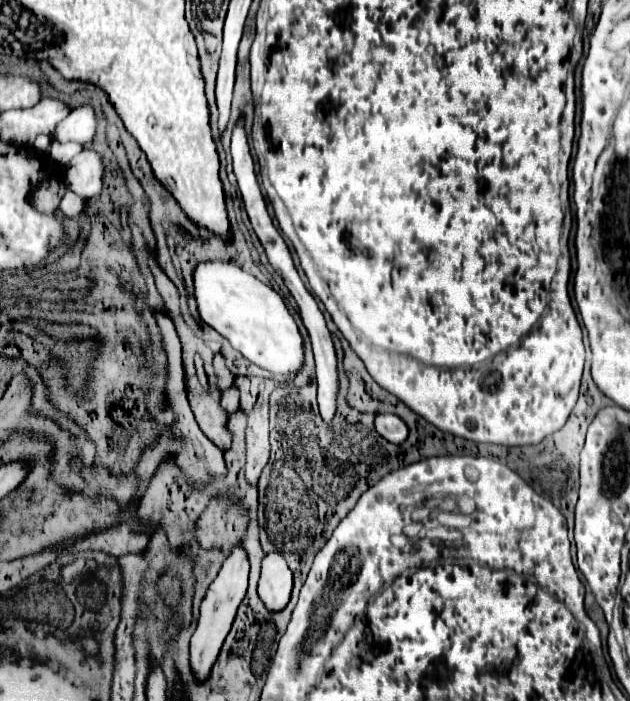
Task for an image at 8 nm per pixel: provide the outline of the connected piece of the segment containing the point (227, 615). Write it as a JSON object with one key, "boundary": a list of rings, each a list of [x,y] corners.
{"boundary":[[[238,543],[234,545],[234,549],[230,551],[230,555],[226,557],[218,577],[212,581],[212,585],[208,587],[208,593],[200,605],[200,619],[198,619],[198,627],[192,635],[192,641],[190,641],[190,661],[192,661],[192,669],[196,673],[196,679],[208,679],[210,675],[210,669],[220,653],[220,647],[232,627],[232,621],[236,617],[236,609],[238,605],[242,603],[244,595],[246,595],[246,587],[248,587],[248,571],[250,571],[250,565],[248,565],[248,557],[246,557],[246,551],[244,547]]]}

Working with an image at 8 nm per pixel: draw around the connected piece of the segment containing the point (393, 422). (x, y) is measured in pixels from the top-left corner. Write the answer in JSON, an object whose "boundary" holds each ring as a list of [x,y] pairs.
{"boundary":[[[378,413],[374,417],[374,427],[390,443],[402,443],[408,437],[408,427],[404,425],[404,421],[398,415]]]}

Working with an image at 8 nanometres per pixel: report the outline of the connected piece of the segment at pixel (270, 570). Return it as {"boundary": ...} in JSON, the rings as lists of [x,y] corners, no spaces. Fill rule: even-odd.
{"boundary":[[[272,551],[262,559],[262,573],[258,581],[258,595],[270,611],[280,611],[286,607],[292,591],[292,571],[286,559]]]}

